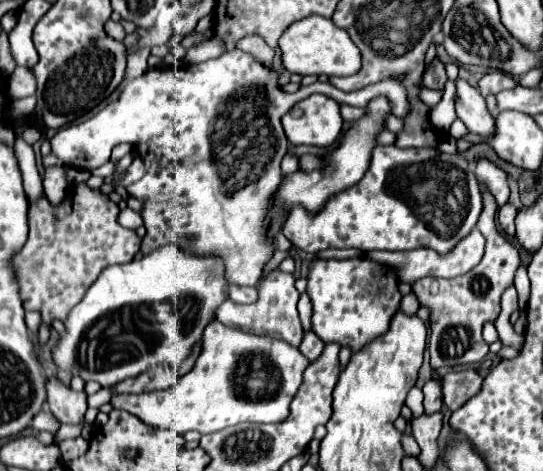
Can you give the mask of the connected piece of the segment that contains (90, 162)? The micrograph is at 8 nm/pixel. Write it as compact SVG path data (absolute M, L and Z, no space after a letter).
M240 49L222 53L220 57L198 65L148 69L138 79L130 81L118 101L106 105L98 115L84 123L60 129L50 139L52 153L66 167L92 171L110 159L114 145L124 141L134 145L146 163L146 175L126 187L128 195L144 199L142 217L146 237L142 239L140 251L148 255L172 243L188 253L220 259L224 263L228 285L254 287L262 279L264 267L276 251L276 245L270 239L268 215L274 205L274 193L282 183L280 161L288 149L280 117L306 97L284 93L276 79L274 71L266 69Z

